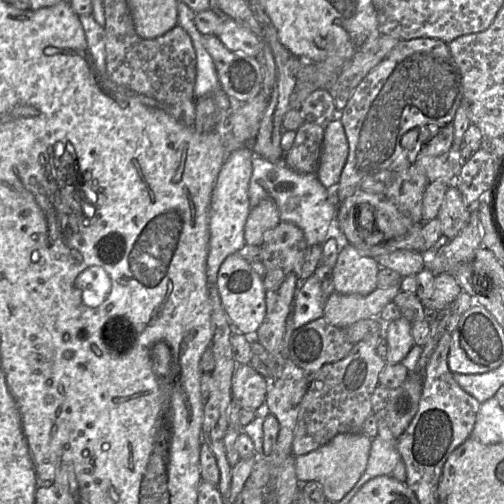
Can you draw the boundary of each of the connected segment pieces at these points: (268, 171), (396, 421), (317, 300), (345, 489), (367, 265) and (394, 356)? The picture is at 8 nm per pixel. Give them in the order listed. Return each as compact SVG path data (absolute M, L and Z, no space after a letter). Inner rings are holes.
M253 154L251 162L253 172L248 189L251 207L255 207L264 199L273 199L278 206L280 220L292 222L302 229L308 246L323 245L336 229L336 216L339 205L337 185L325 187L319 180L317 173L300 174L291 170L284 163L284 157L283 162L272 163L259 155ZM291 197L299 197L301 199L299 206L295 209L290 209L288 206L288 201Z
M409 372L404 382L397 388L388 389L377 385L371 396L372 413L377 419L383 420L392 434L399 438L409 426L415 416L422 394L423 375L417 372Z
M314 274L305 281L298 281L293 302L293 329L324 316L324 305L328 296L322 291L323 281Z
M362 431L337 434L318 449L295 457L295 473L300 483L317 482L327 500L340 501L357 483L366 469L371 438Z
M346 244L340 250L331 278L334 290L341 294L368 295L378 287L377 275L380 270L377 260L362 254L351 244Z
M403 316L384 325L387 364L401 363L413 347L412 324Z

